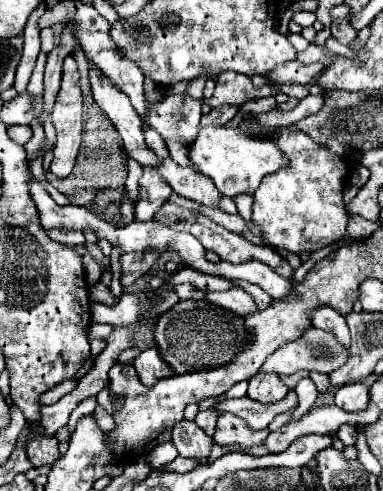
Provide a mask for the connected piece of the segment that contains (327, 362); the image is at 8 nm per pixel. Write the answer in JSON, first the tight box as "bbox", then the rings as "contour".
{"bbox":[261,327,349,375],"contour":[[[311,327],[309,331],[305,331],[297,341],[285,343],[279,351],[275,351],[273,355],[267,357],[267,361],[263,363],[261,371],[271,373],[275,371],[279,375],[291,375],[295,371],[319,371],[319,373],[331,373],[335,369],[339,369],[341,365],[345,365],[349,359],[349,351],[337,343],[337,339],[331,333],[325,333],[323,329],[315,329]]]}

